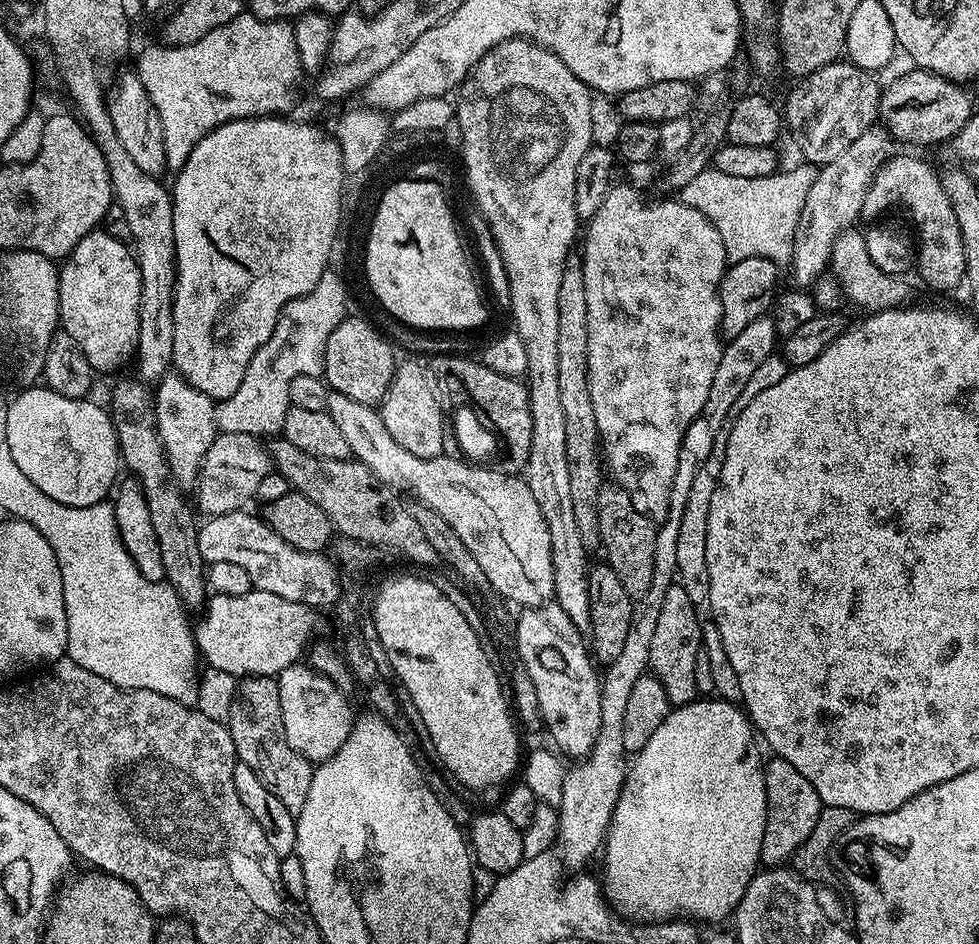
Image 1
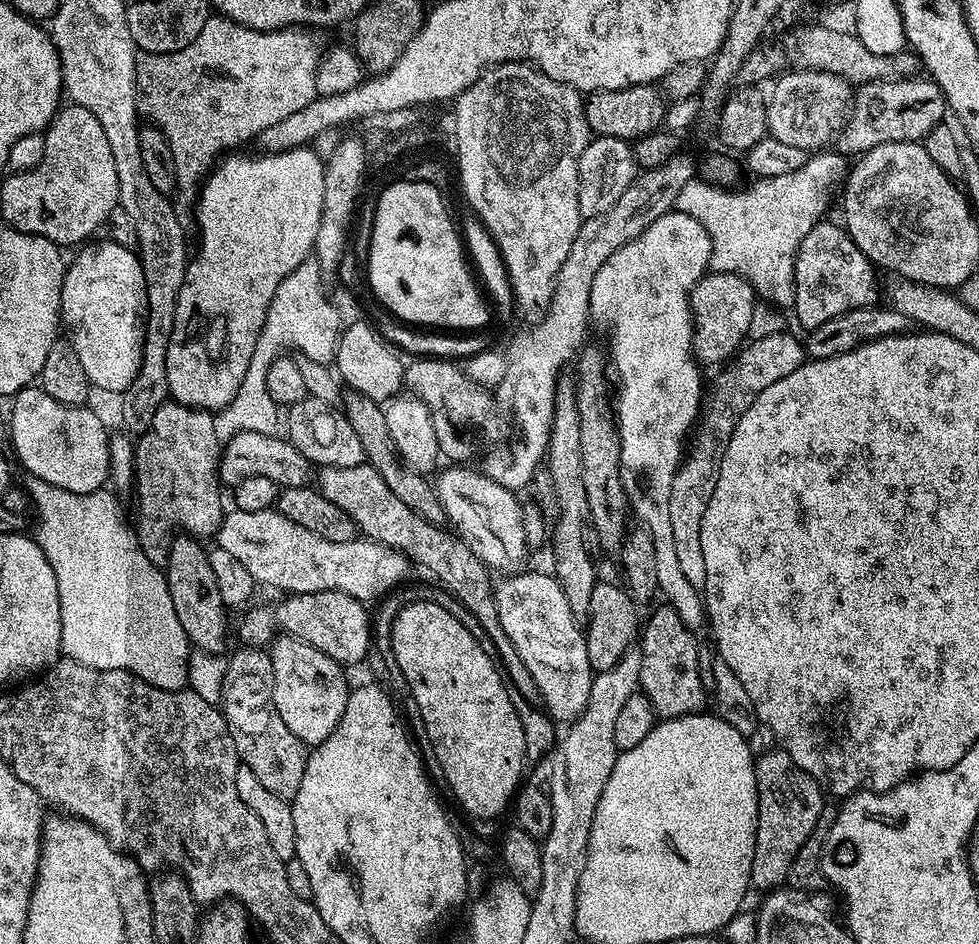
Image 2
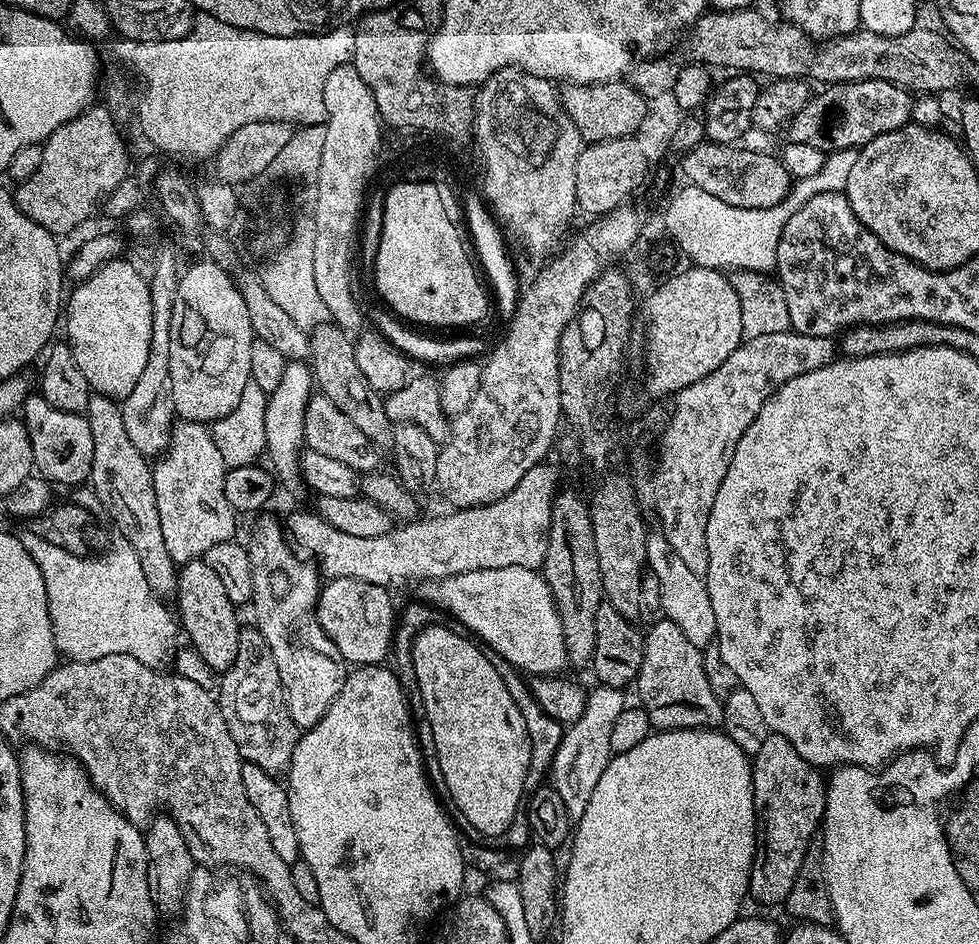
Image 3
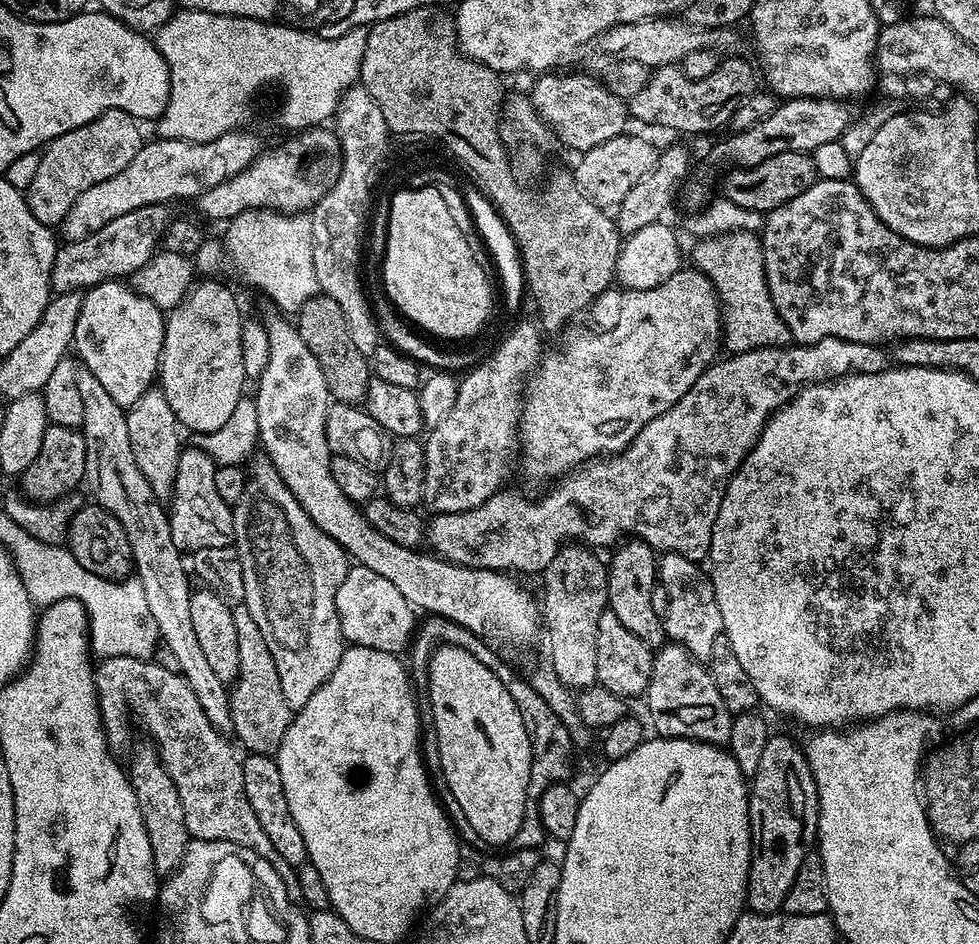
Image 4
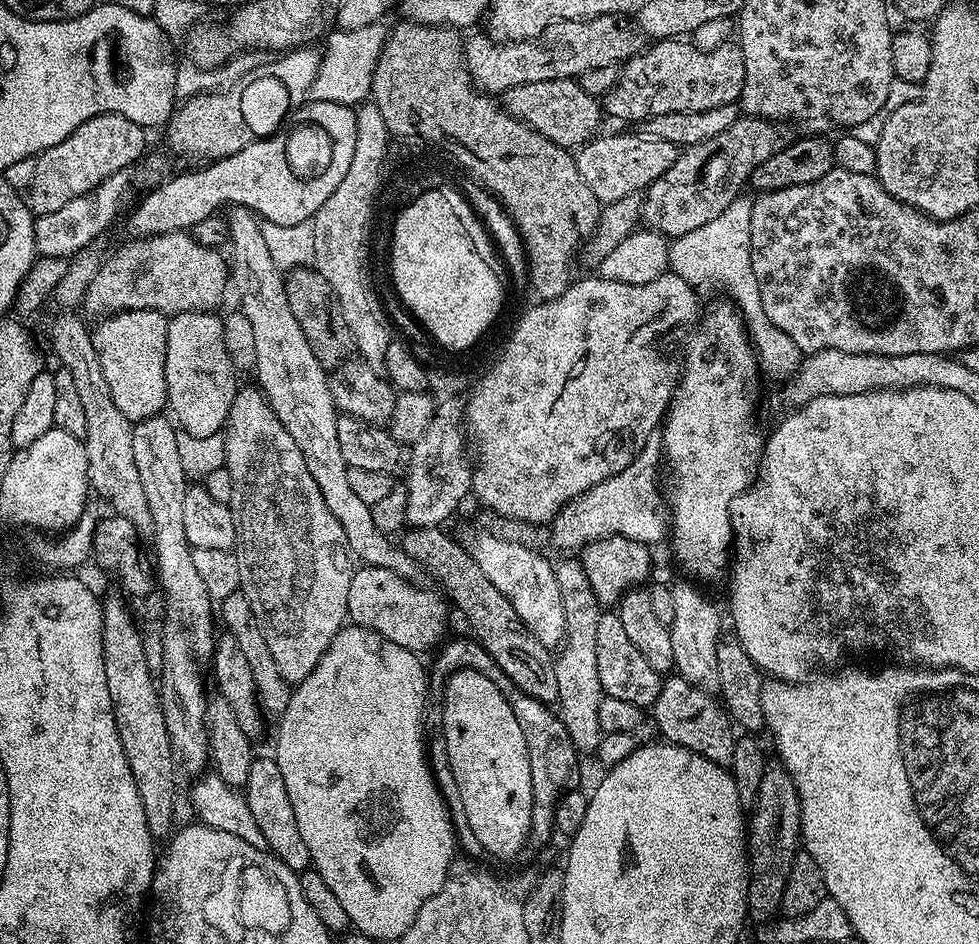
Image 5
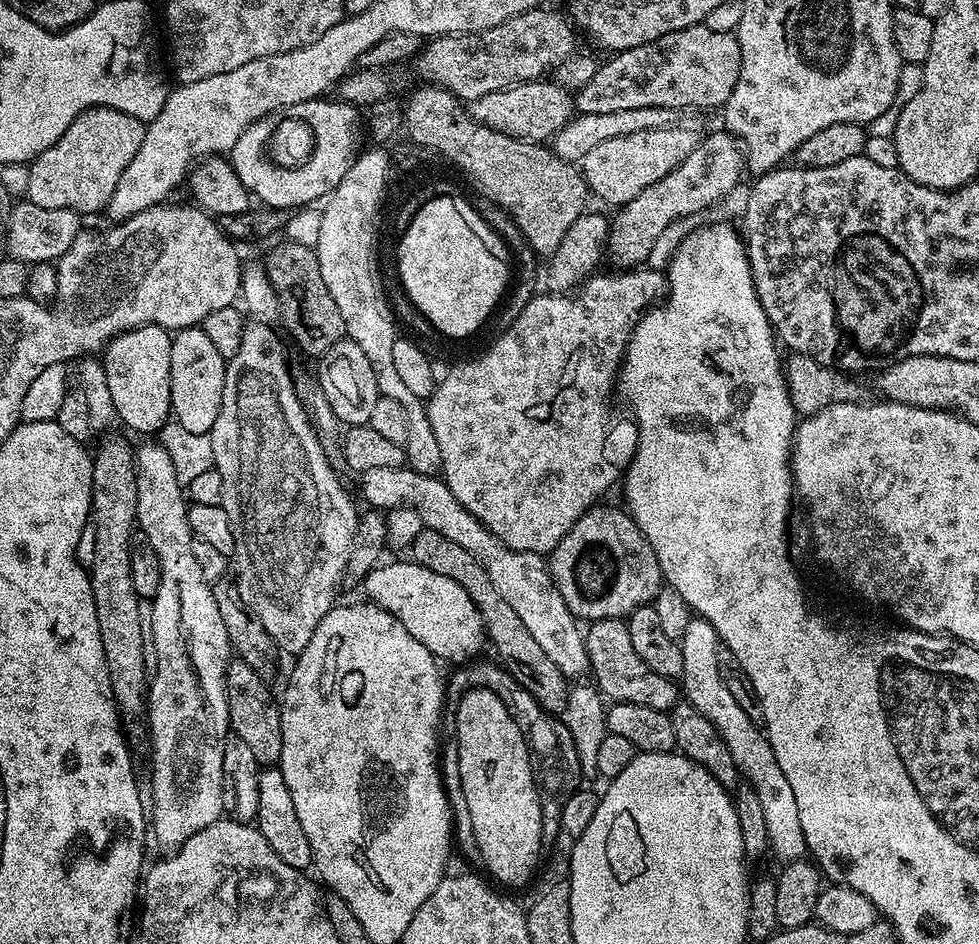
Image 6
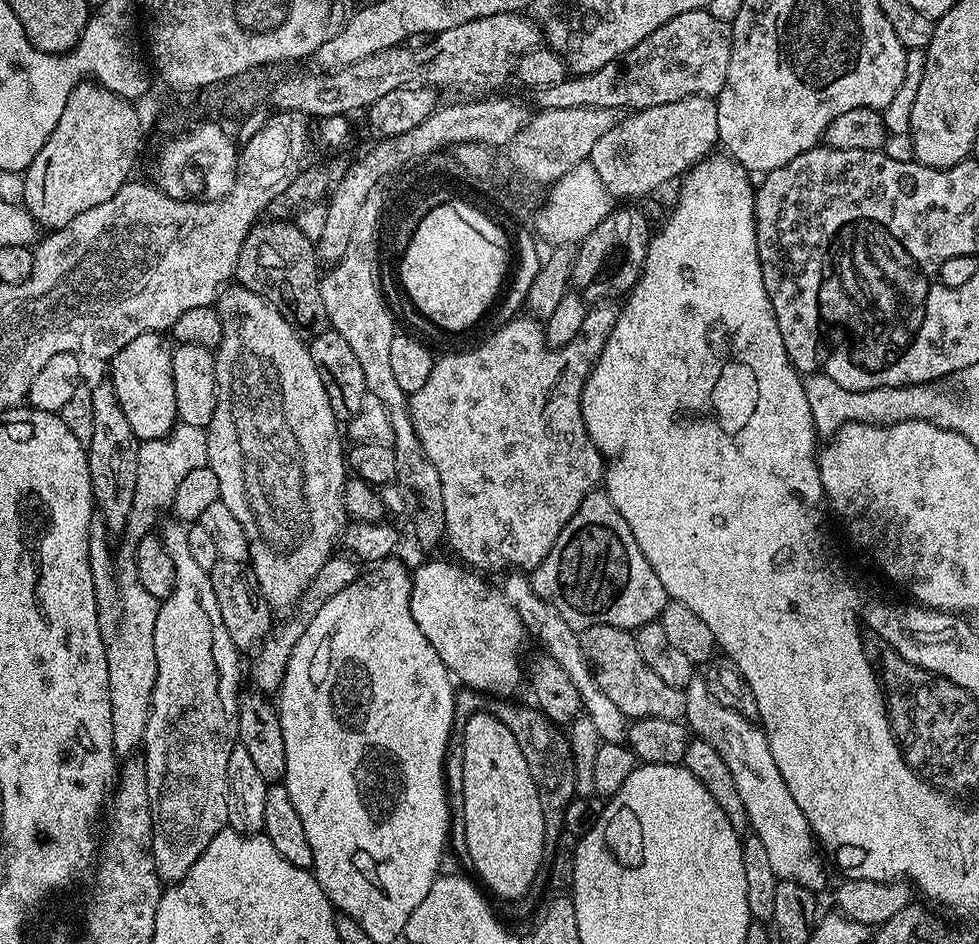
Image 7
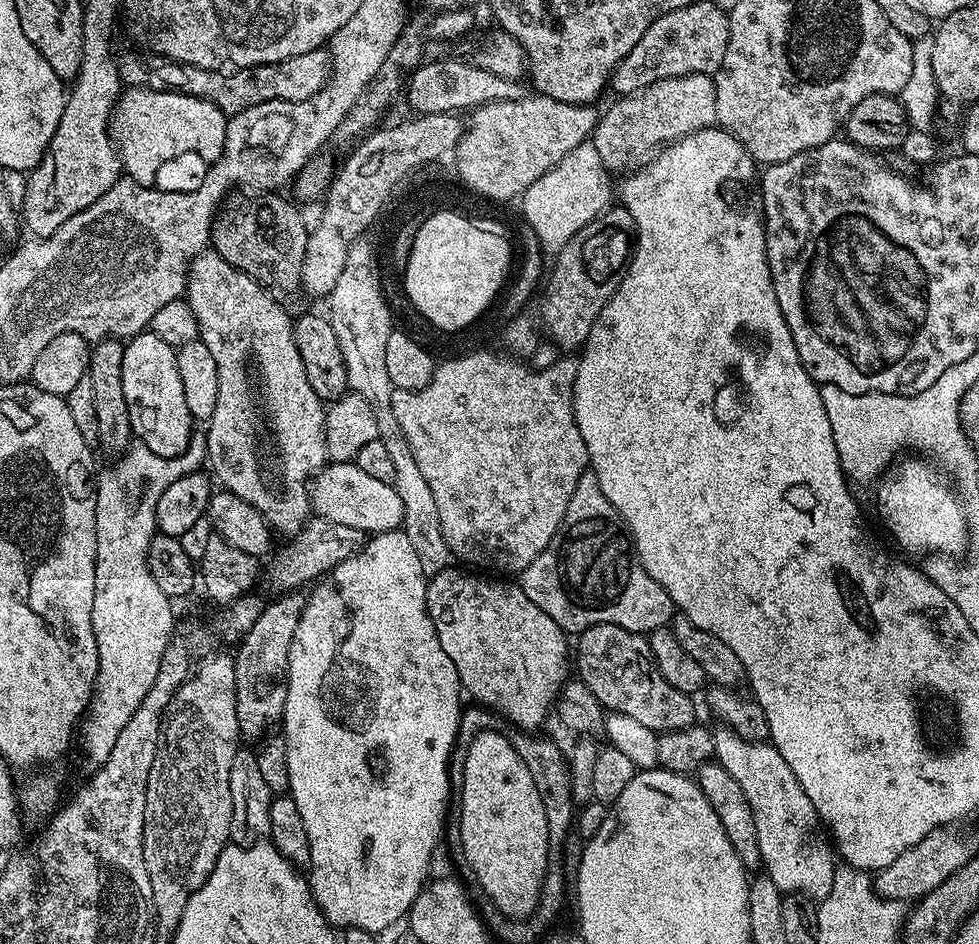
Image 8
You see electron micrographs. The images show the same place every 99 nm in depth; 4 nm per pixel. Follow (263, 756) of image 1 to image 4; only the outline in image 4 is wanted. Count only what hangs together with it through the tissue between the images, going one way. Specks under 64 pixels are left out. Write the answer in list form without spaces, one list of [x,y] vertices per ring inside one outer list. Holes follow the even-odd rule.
[[[233,607],[232,613],[234,627],[238,629],[238,678],[231,685],[228,698],[228,705],[232,711],[232,732],[237,741],[240,739],[248,747],[249,753],[257,752],[263,756],[275,754],[286,730],[292,724],[294,710],[286,702],[286,694],[282,694],[282,682],[278,682],[278,666],[274,666],[274,654],[270,654],[270,646],[266,646],[266,638],[262,638],[258,622],[254,622],[254,617],[246,607]]]

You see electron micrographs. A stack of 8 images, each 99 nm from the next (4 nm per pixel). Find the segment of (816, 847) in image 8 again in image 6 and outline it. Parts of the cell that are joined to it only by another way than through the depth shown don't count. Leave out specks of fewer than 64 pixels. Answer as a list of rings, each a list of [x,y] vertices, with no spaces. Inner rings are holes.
[[[693,618],[686,626],[684,635],[680,637],[682,650],[682,674],[679,683],[682,685],[682,696],[687,704],[694,706],[702,718],[710,718],[714,722],[714,730],[722,734],[722,742],[730,750],[741,777],[758,794],[758,802],[766,817],[766,834],[771,855],[777,856],[780,862],[805,859],[808,847],[802,834],[802,822],[798,819],[798,802],[794,798],[794,789],[786,782],[786,774],[782,774],[782,766],[778,766],[778,758],[774,758],[774,750],[770,746],[767,735],[753,715],[738,702],[734,702],[734,694],[726,690],[726,682],[722,682],[722,670],[718,666],[718,650],[722,647],[718,634],[710,622]]]

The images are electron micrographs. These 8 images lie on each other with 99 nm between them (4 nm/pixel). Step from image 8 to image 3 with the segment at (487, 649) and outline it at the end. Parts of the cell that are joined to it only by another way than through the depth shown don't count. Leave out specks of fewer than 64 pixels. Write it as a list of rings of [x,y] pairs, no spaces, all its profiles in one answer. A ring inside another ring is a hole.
[[[358,578],[329,579],[320,589],[316,603],[316,621],[324,633],[338,646],[338,654],[349,665],[383,665],[388,651],[394,648],[394,633],[398,623],[398,608],[392,605],[389,589],[362,582]]]

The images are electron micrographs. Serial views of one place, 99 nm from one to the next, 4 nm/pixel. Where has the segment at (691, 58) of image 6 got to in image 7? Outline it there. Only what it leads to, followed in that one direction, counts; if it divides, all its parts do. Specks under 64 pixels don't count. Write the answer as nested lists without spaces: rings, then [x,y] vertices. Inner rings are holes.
[[[699,8],[686,14],[678,14],[678,18],[670,18],[654,34],[642,38],[634,50],[619,56],[614,62],[606,62],[598,70],[585,76],[568,74],[564,80],[554,86],[537,89],[536,96],[541,109],[561,110],[570,107],[618,107],[623,110],[639,110],[650,106],[664,106],[666,102],[678,102],[691,96],[720,95],[726,82],[726,74],[730,70],[730,54],[732,53],[732,25],[722,18],[714,18],[707,10]]]

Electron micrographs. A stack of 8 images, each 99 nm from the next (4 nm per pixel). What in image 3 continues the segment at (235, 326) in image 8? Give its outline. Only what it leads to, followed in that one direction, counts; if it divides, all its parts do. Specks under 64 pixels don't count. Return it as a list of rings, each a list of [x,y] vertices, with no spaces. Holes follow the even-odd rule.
[[[276,520],[262,521],[253,530],[252,537],[246,540],[246,547],[254,576],[254,594],[250,605],[250,611],[256,615],[254,626],[262,638],[266,638],[274,653],[274,662],[278,662],[278,678],[282,678],[284,701],[290,710],[290,718],[294,718],[297,728],[310,729],[322,719],[326,710],[330,710],[349,674],[346,661],[342,654],[338,654],[338,646],[330,642],[316,621],[321,573],[307,559],[299,560],[292,553],[293,545],[281,521],[280,524]]]

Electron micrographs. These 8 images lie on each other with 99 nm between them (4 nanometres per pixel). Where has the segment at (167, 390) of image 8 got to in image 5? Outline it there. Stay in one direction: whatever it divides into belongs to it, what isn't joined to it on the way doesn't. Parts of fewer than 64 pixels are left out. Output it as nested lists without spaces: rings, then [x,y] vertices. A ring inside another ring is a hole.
[[[130,310],[115,312],[112,316],[103,317],[97,328],[91,329],[94,350],[98,354],[98,362],[102,362],[102,375],[110,386],[110,398],[114,398],[114,406],[126,414],[126,418],[139,422],[159,416],[165,411],[168,403],[166,394],[166,334],[169,317],[154,310]]]

